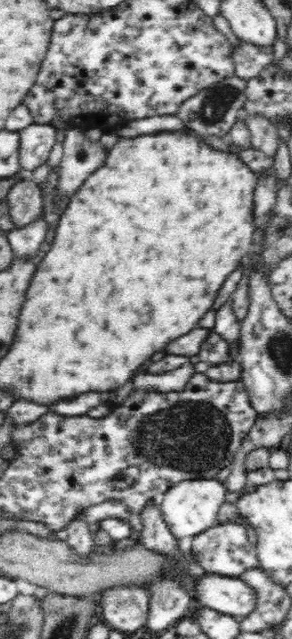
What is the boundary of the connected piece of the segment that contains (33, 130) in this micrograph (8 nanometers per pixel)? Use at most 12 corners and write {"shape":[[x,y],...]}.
{"shape":[[52,125],[19,131],[21,168],[34,170],[49,158]]}

